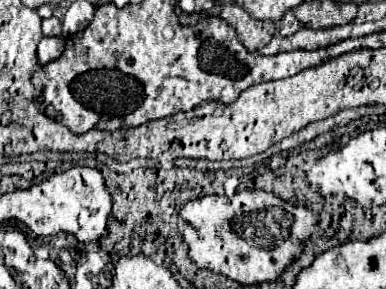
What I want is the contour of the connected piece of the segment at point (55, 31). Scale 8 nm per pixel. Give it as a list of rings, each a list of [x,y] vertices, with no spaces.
[[[49,17],[43,19],[43,35],[51,35],[51,37],[59,37],[61,35],[61,21],[57,17]]]

